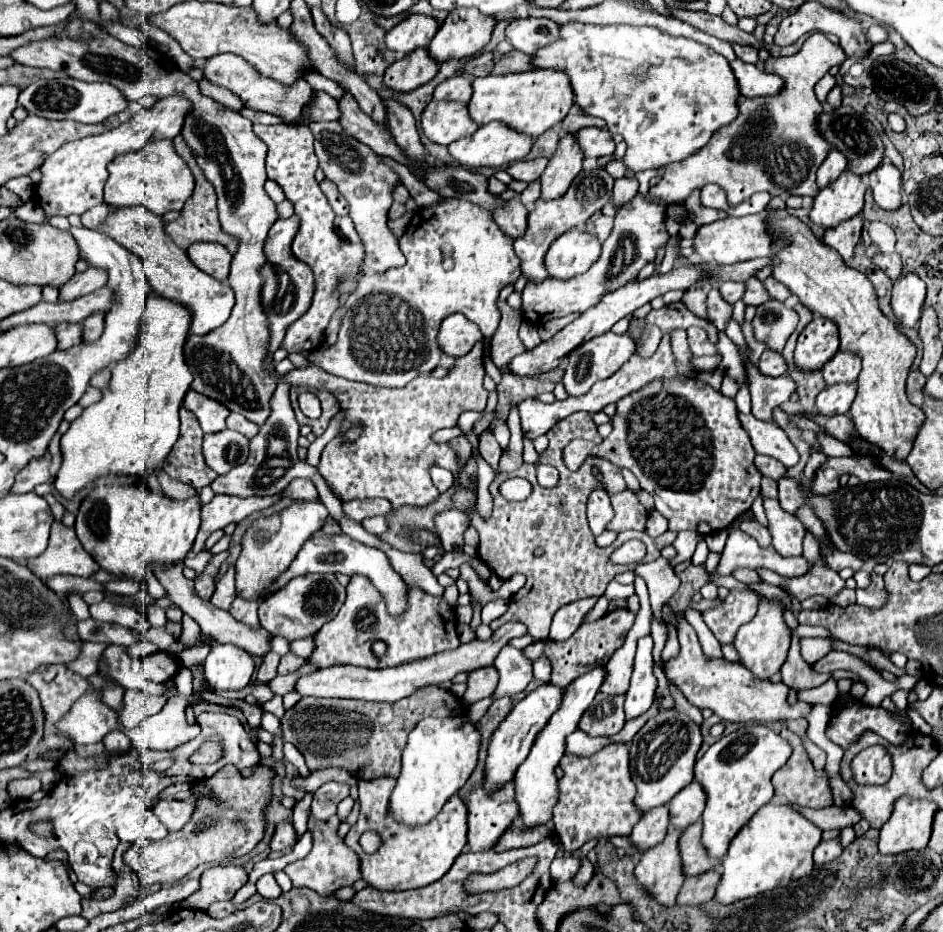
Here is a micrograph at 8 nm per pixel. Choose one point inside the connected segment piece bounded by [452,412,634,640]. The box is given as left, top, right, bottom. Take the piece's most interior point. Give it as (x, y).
(571, 566)

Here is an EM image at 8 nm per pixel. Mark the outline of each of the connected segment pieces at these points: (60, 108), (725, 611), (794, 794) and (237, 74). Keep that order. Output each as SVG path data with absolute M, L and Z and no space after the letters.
M70 76L62 78L48 78L48 80L36 80L28 88L20 92L18 104L28 110L28 114L42 116L48 120L74 120L82 124L100 124L106 118L124 112L130 108L130 102L122 92L106 82L102 84L90 84L90 82L80 82Z
M730 592L728 598L722 602L722 606L714 610L702 612L702 618L706 626L712 630L712 634L722 644L734 642L736 630L746 624L746 620L752 620L756 614L758 600L752 592Z
M786 724L782 726L780 736L788 740L788 744L792 746L792 754L790 760L782 768L778 768L772 776L776 796L782 796L788 802L794 802L798 806L808 806L808 808L830 806L832 792L828 786L826 772L814 770L802 746L802 740L792 730L788 730Z
M230 52L212 56L210 60L206 60L206 66L202 68L202 72L212 84L228 88L230 92L238 94L242 98L244 106L248 106L252 110L260 110L260 112L270 112L270 114L282 116L286 122L302 122L302 106L308 104L312 100L312 96L314 96L314 90L310 88L310 84L304 78L296 80L292 86L278 84L276 80L262 76L246 60L242 60L240 56L230 54Z

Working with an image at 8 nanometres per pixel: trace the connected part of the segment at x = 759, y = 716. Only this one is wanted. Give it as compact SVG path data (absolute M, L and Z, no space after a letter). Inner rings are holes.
M684 612L676 614L678 620L678 640L680 640L680 654L666 662L666 678L672 680L682 694L700 710L710 708L716 716L724 722L784 722L784 720L798 720L806 718L814 704L796 700L790 704L788 692L790 688L780 682L772 684L770 680L756 680L746 668L728 660L712 660L708 662L702 654L694 628L684 618Z

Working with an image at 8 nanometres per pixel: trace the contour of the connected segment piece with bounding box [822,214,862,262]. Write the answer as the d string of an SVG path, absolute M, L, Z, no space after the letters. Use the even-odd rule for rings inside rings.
M854 216L842 224L838 224L836 228L828 228L824 232L824 244L834 248L844 262L848 262L852 258L852 252L854 252L854 246L860 238L860 230L862 230L862 216Z

